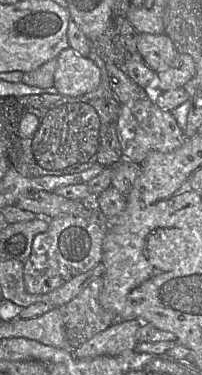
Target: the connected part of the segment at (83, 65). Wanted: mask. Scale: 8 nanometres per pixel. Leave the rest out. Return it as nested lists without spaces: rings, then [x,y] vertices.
[[[69,46],[57,57],[54,87],[59,94],[77,97],[98,87],[101,71],[88,56],[78,54]]]

